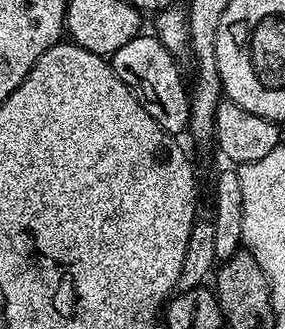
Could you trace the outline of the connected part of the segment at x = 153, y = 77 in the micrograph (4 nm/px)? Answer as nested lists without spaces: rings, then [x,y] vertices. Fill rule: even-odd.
[[[138,35],[131,43],[123,43],[119,51],[111,55],[111,64],[115,75],[127,83],[132,93],[137,94],[141,105],[168,133],[184,134],[189,127],[189,89],[187,81],[181,78],[178,58],[163,47],[163,43],[155,35]]]

